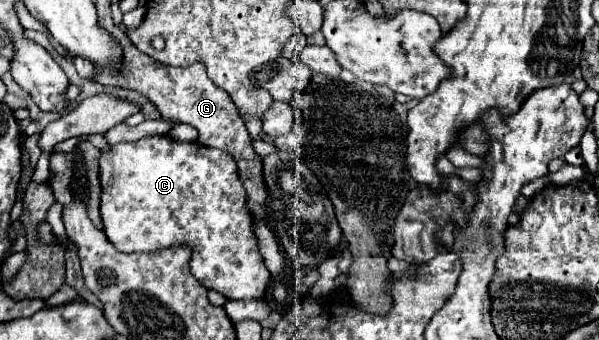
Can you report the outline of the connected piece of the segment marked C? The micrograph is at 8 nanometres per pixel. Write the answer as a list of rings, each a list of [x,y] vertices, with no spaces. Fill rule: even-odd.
[[[149,135],[133,143],[115,143],[99,157],[101,177],[101,221],[103,233],[121,253],[157,251],[157,247],[189,245],[193,249],[191,273],[195,279],[223,293],[227,299],[261,299],[271,281],[253,233],[253,217],[247,207],[245,187],[237,175],[233,157],[221,149],[211,149],[199,141],[183,143],[169,135]]]

